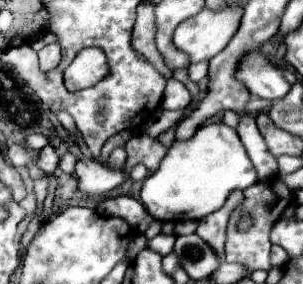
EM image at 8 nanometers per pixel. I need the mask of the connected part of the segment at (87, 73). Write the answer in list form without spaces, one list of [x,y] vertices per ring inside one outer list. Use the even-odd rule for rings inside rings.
[[[83,48],[65,70],[65,86],[69,90],[83,90],[95,86],[107,76],[107,56],[101,48]]]

